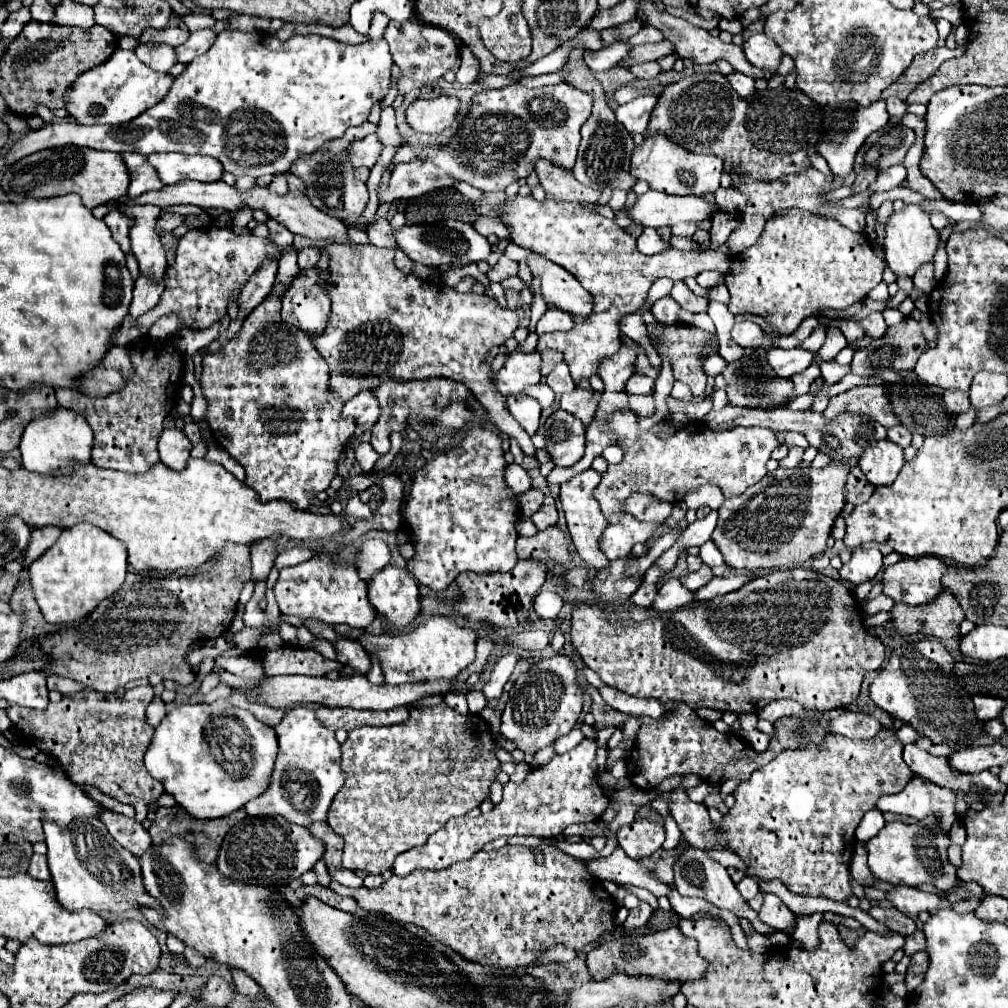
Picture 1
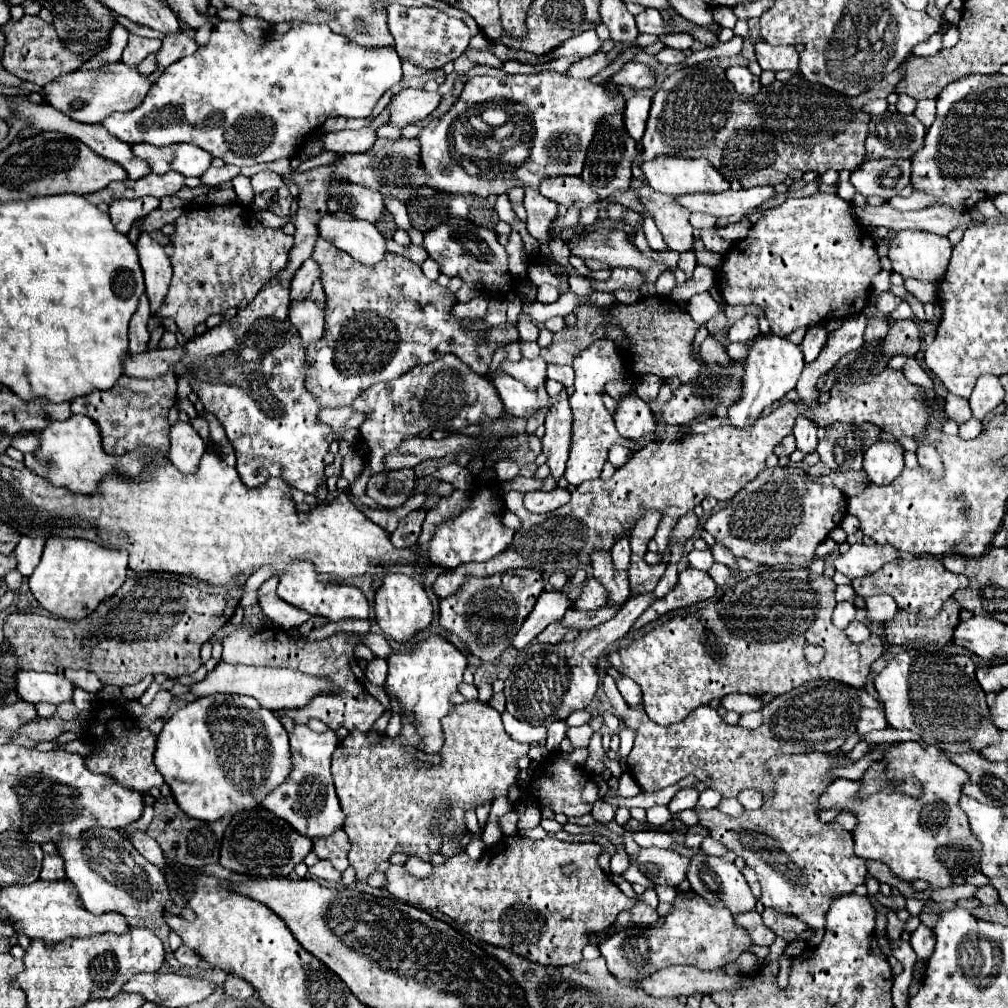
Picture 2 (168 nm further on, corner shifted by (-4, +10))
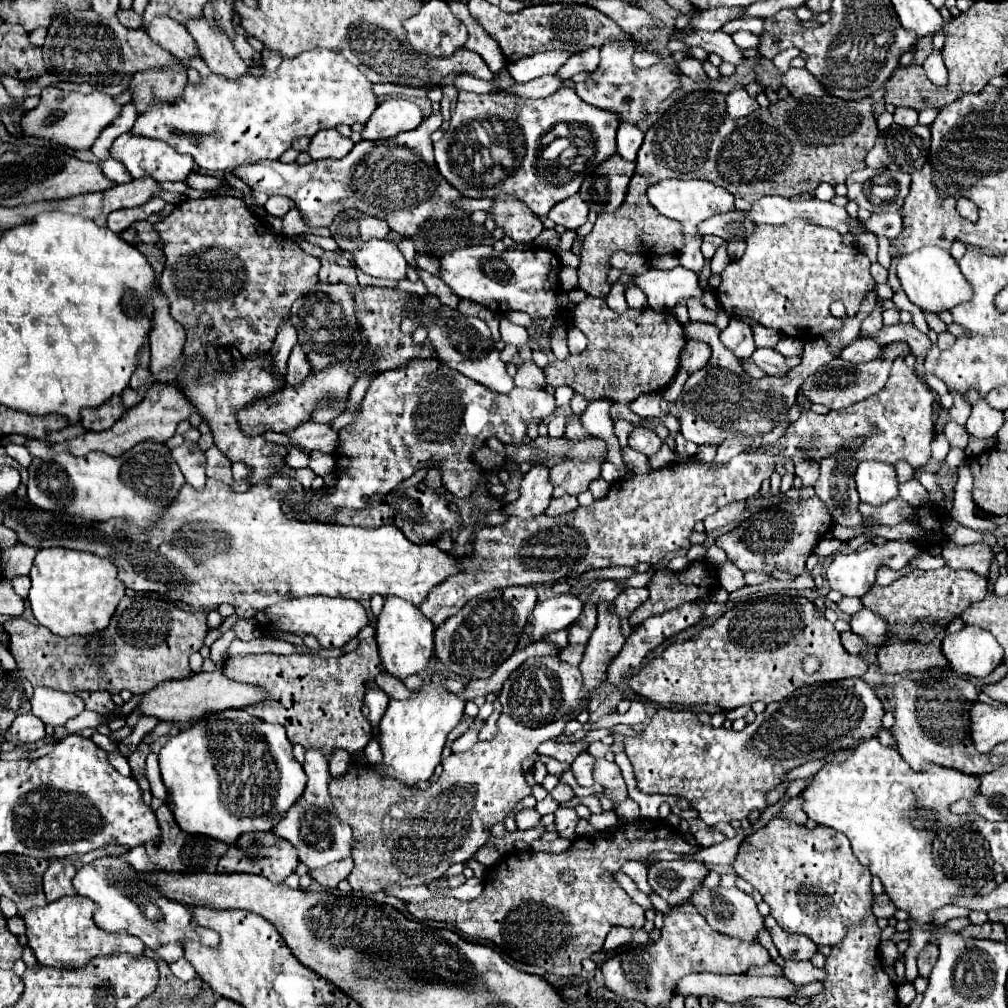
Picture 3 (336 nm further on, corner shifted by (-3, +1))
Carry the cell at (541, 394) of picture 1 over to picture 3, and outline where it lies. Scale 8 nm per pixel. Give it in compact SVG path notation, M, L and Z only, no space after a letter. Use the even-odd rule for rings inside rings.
M560 386L560 388L556 388L556 404L558 404L558 408L568 406L570 400L572 400L572 396L574 396L572 388L568 388L568 386Z

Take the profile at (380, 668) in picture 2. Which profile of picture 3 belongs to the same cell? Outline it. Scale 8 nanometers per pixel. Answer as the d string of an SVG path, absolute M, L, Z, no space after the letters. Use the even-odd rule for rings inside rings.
M368 688L366 698L364 698L364 706L362 706L362 714L372 724L372 728L378 726L378 722L382 720L386 708L388 708L386 692L380 690L380 688Z

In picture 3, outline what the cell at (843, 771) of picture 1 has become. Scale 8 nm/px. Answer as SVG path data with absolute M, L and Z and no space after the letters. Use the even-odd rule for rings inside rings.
M774 818L764 828L744 838L742 848L738 850L734 860L734 870L764 896L764 902L770 904L770 916L774 916L784 930L806 934L818 946L836 946L846 936L848 926L862 924L872 908L872 874L852 854L850 840L826 826L816 826L814 830L808 830L806 826L796 826L788 820Z

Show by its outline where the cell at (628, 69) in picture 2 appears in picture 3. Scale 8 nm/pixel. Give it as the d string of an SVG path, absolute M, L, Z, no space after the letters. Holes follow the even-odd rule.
M606 44L602 50L600 66L580 84L576 84L576 94L590 106L600 110L610 110L618 116L620 122L638 124L648 114L658 112L660 102L664 102L674 90L680 88L680 70L676 64L668 66L650 66L650 68L636 68L632 64L634 44Z

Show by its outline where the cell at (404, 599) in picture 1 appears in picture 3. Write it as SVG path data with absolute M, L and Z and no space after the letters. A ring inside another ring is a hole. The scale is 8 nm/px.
M390 596L384 600L384 608L376 622L376 640L384 672L404 682L408 676L420 674L428 666L434 652L434 624L420 614L416 606Z

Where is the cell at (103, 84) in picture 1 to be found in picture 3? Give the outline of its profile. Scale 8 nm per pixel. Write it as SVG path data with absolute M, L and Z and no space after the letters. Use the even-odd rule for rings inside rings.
M48 86L40 94L40 104L26 112L20 120L22 136L28 138L40 138L46 142L56 142L60 146L72 148L72 150L90 150L98 134L114 122L114 118L120 116L120 104L112 100L112 96L104 92L92 92L92 94L80 94L70 90L60 90L54 86Z

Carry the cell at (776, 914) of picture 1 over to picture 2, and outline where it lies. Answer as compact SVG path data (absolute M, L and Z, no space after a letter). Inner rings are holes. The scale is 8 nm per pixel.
M765 907L765 911L763 911L763 923L771 931L775 931L775 935L781 935L787 941L797 939L797 935L807 929L805 923L801 919L797 919L795 915L781 913L781 911L775 911L771 907Z

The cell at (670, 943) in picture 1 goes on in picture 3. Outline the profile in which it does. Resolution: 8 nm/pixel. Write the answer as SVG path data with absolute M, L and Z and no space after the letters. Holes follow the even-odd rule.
M688 902L672 908L672 914L664 918L664 930L658 942L640 948L626 946L618 950L604 966L606 988L618 996L638 1000L648 1006L662 1006L674 998L676 984L682 976L692 972L712 972L712 974L744 974L750 966L768 964L770 956L766 948L756 942L744 944L742 940L720 936L708 928L706 920Z

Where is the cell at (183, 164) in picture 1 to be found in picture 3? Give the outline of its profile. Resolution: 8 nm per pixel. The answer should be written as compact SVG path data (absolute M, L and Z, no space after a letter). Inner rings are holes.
M120 134L114 144L110 146L110 154L112 158L120 160L128 172L134 176L134 178L142 178L142 176L150 176L158 182L166 182L166 180L184 180L192 170L194 170L194 160L192 156L186 156L186 154L180 154L174 146L162 142L162 140L148 140L144 136L134 136L134 134Z

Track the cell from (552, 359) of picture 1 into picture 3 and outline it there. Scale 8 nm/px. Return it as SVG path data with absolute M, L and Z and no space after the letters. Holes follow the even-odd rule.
M588 296L574 308L574 327L588 338L588 348L580 356L556 360L544 368L550 386L570 386L588 402L632 402L640 394L666 388L680 366L680 352L686 344L682 324L666 310L626 310L622 314L610 310L604 300Z

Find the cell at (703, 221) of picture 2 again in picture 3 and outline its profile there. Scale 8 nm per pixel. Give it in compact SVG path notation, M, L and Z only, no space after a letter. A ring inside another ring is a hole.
M728 212L728 214L716 214L708 220L704 220L700 224L700 234L706 236L706 234L714 234L714 236L720 236L724 238L726 242L738 238L738 240L746 240L756 228L756 222L754 220L748 220L742 212L736 214L736 212Z

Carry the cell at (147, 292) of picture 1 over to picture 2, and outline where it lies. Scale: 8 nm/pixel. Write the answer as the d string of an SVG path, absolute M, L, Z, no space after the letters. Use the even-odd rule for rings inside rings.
M143 295L139 301L139 307L129 323L129 353L143 353L147 349L145 345L149 341L149 335L147 335L149 317L151 317L149 299L147 299L147 295Z

